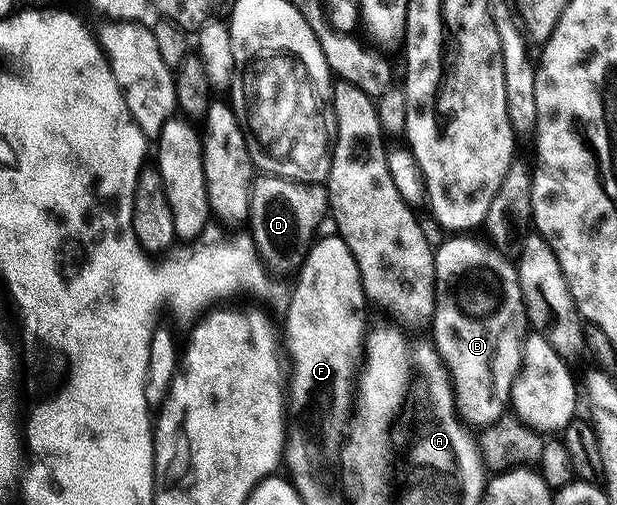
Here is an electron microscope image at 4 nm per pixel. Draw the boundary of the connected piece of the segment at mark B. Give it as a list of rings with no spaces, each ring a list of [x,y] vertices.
[[[449,237],[443,245],[435,248],[433,260],[437,300],[431,320],[431,342],[437,348],[445,370],[449,372],[453,402],[461,422],[470,428],[480,429],[500,419],[510,406],[509,390],[513,387],[521,363],[521,323],[523,327],[526,317],[514,260],[480,238],[469,238],[473,237]]]

